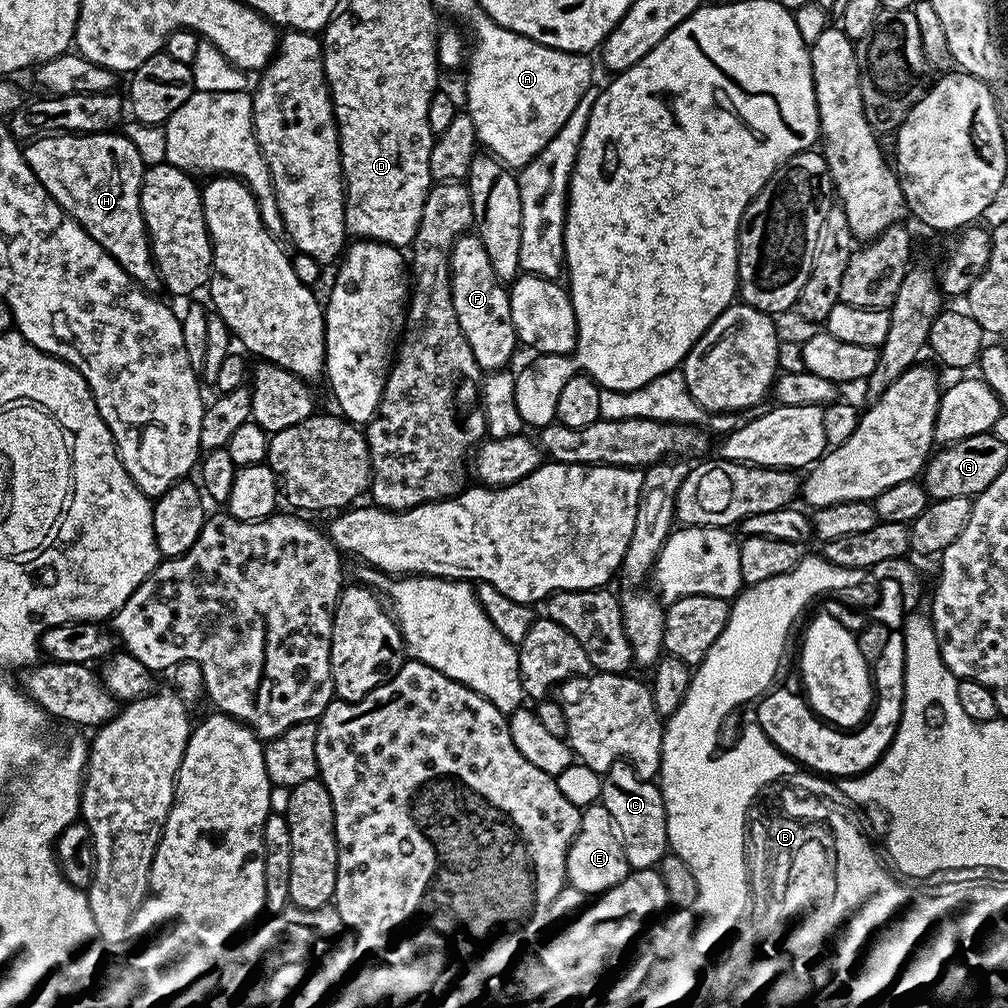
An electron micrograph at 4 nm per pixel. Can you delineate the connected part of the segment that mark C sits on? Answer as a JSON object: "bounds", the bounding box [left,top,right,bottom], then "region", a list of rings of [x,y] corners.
{"bounds":[600,762,669,869],"region":[[[617,762],[603,773],[600,800],[614,818],[629,869],[656,868],[663,856],[669,855],[668,819],[659,787],[643,780],[627,762]]]}

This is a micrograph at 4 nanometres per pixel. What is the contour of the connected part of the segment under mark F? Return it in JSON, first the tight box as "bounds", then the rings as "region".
{"bounds":[448,236,518,374],"region":[[[479,236],[458,237],[452,247],[448,272],[452,276],[454,314],[458,314],[458,326],[462,326],[466,342],[470,342],[470,350],[474,350],[476,365],[488,374],[507,369],[518,349],[514,318],[510,318],[508,288],[494,274],[494,266],[490,266],[486,246],[482,246]]]}

